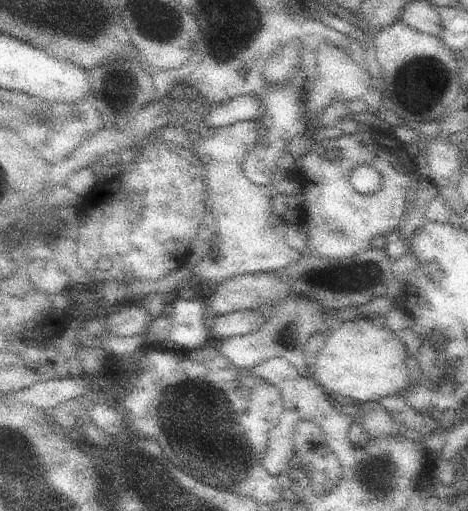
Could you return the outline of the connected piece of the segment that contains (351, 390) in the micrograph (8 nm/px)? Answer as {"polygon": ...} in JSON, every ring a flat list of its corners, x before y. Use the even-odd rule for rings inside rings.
{"polygon":[[356,316,354,320,330,327,331,332,319,350,312,368,314,379,331,397,341,394,346,399,377,402,386,396,403,394,409,388,410,374,406,344,379,320]]}

